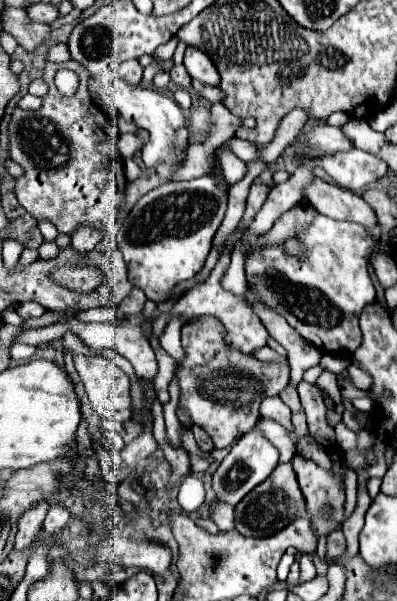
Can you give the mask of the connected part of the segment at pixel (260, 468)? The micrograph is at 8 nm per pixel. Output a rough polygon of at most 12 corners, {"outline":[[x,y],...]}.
{"outline":[[256,424],[212,476],[216,498],[236,506],[278,464]]}

